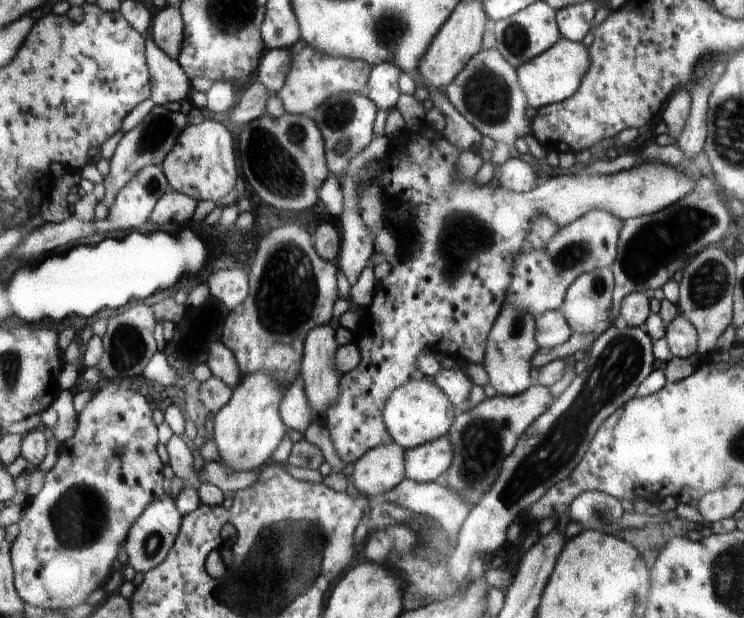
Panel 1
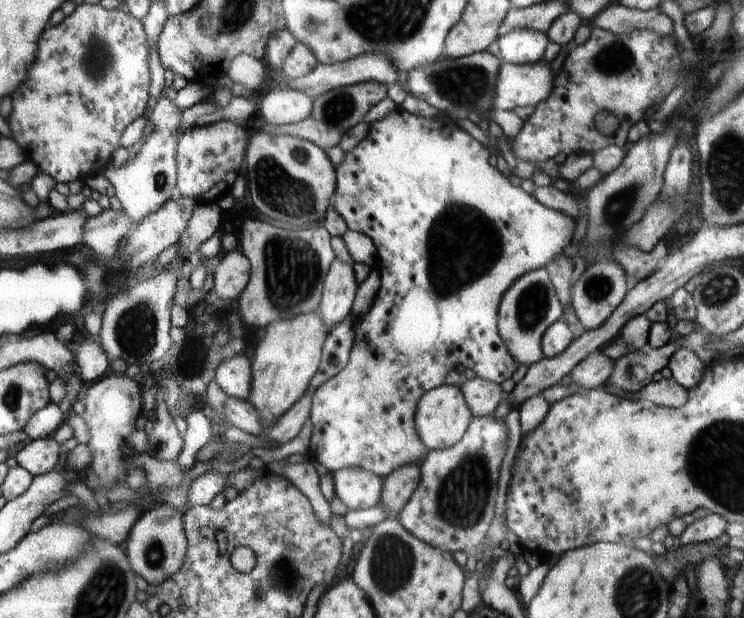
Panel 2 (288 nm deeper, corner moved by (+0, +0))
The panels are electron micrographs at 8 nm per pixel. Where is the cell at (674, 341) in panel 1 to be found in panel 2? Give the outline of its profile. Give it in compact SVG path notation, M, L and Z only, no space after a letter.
M679 348L677 352L673 352L667 368L671 370L673 380L685 390L699 386L703 380L703 372L705 372L705 364L689 348Z

